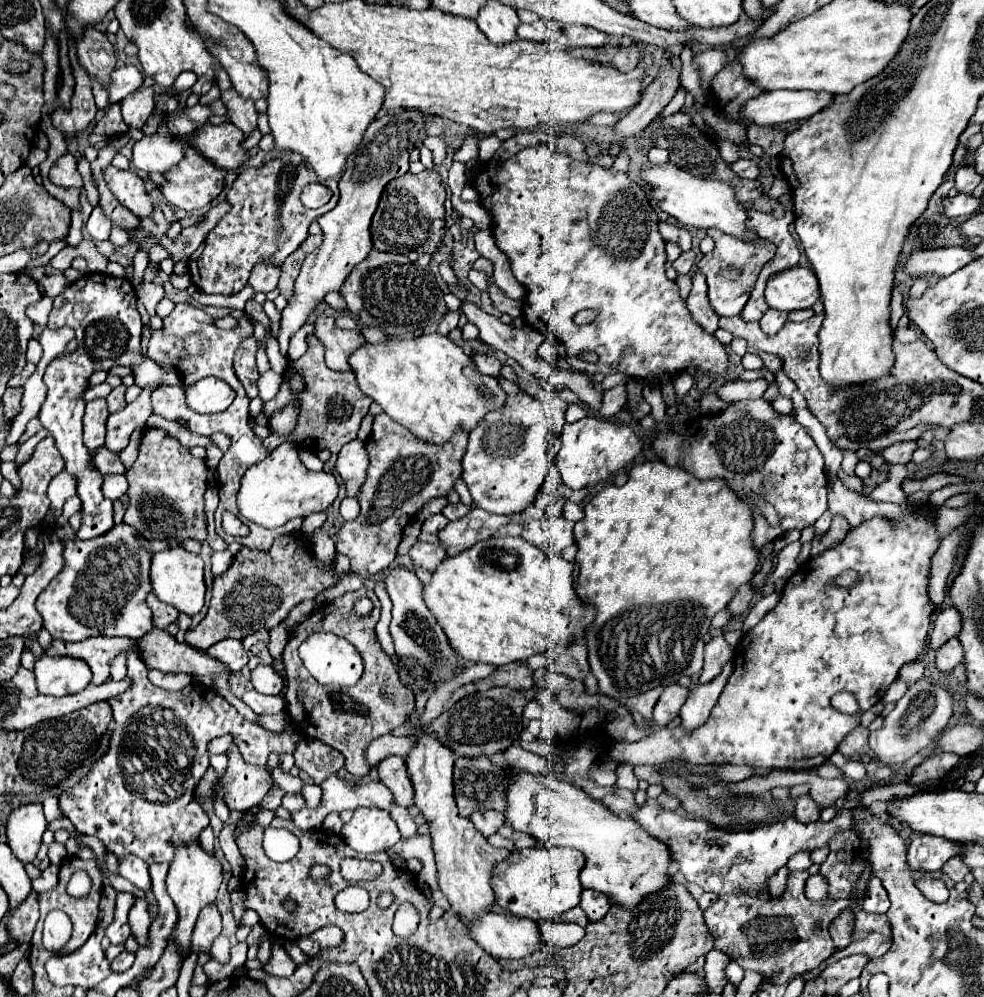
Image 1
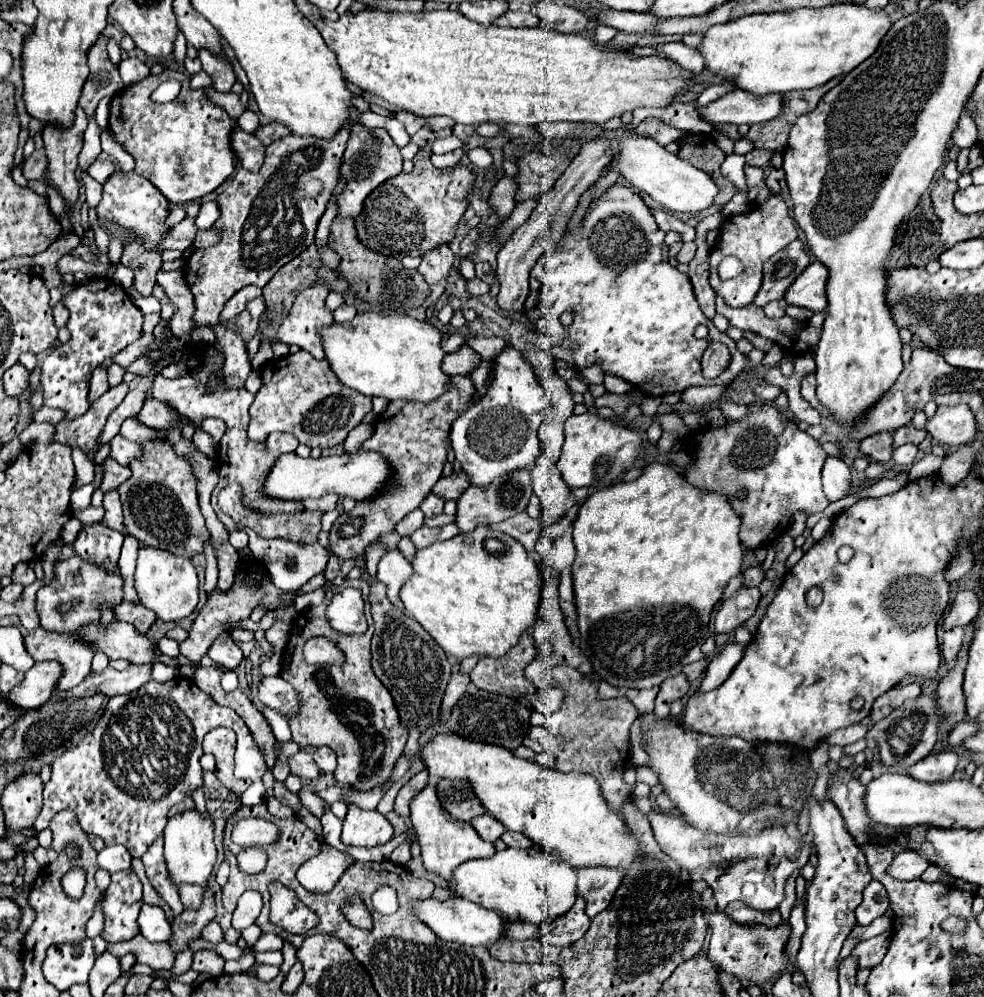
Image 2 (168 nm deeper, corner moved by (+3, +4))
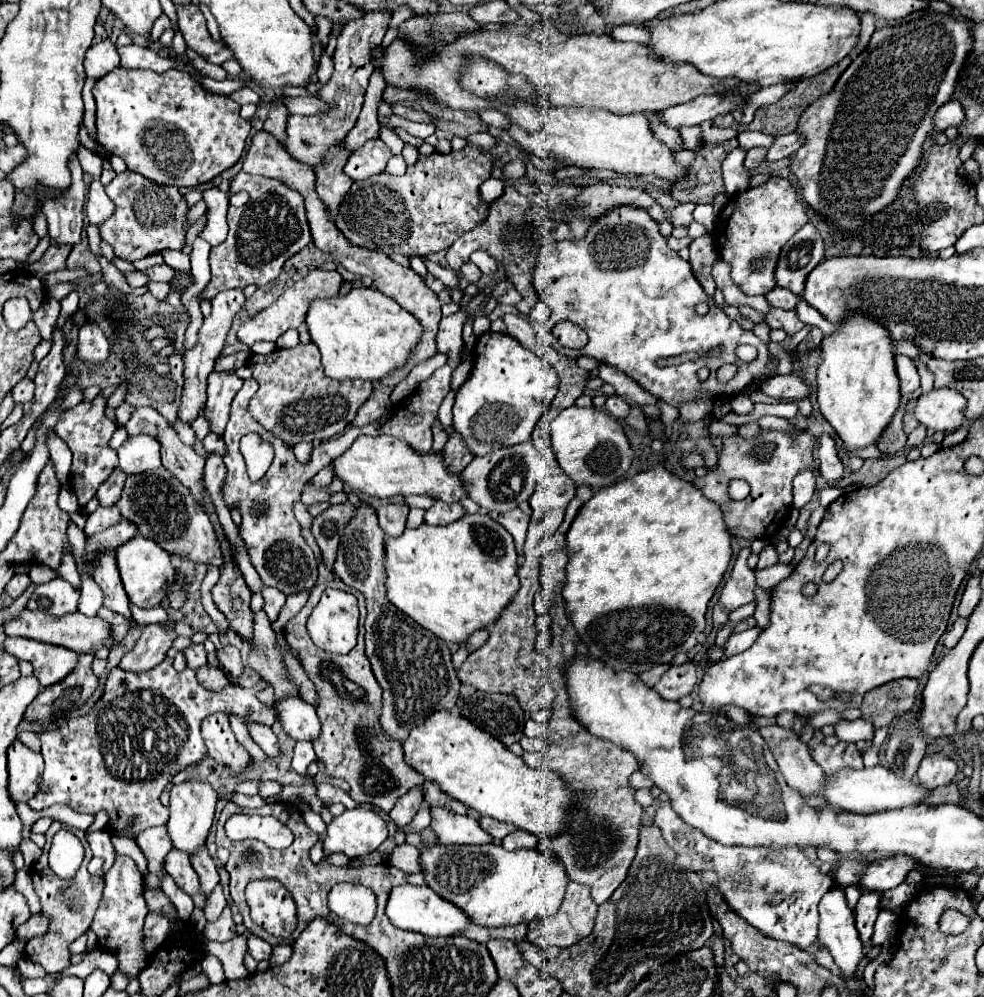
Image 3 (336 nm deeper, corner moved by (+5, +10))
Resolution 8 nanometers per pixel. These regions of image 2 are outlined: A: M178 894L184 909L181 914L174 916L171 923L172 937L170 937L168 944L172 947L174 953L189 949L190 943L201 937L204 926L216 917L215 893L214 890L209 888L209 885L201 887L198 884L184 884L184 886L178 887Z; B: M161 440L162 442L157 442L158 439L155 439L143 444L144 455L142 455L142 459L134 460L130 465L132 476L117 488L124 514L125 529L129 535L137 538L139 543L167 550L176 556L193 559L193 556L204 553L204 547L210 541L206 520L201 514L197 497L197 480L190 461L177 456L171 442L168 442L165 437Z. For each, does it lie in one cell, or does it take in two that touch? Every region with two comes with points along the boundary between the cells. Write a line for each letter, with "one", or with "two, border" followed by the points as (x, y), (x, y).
A: two, border (204, 887), (205, 891), (200, 905), (196, 908), (184, 908)
B: one

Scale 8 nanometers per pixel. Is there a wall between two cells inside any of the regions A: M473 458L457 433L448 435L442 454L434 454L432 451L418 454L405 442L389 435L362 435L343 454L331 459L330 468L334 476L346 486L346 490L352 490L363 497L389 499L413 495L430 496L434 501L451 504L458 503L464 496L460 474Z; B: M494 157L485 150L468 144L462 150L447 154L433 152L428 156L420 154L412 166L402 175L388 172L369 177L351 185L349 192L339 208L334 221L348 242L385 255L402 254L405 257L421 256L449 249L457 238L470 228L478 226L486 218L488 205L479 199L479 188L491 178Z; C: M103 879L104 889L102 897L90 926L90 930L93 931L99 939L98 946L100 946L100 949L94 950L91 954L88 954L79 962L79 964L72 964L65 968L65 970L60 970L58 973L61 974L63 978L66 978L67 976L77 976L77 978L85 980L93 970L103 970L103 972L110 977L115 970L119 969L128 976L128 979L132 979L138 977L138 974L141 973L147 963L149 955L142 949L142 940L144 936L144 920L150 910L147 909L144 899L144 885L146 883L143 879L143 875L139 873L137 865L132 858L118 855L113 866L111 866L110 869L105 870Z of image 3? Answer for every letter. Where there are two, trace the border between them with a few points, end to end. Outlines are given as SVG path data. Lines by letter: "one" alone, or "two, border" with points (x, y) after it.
A: two, border (442, 454), (441, 459), (444, 466), (451, 473), (459, 475)
B: one
C: two, border (100, 949), (108, 949), (115, 956), (118, 968)

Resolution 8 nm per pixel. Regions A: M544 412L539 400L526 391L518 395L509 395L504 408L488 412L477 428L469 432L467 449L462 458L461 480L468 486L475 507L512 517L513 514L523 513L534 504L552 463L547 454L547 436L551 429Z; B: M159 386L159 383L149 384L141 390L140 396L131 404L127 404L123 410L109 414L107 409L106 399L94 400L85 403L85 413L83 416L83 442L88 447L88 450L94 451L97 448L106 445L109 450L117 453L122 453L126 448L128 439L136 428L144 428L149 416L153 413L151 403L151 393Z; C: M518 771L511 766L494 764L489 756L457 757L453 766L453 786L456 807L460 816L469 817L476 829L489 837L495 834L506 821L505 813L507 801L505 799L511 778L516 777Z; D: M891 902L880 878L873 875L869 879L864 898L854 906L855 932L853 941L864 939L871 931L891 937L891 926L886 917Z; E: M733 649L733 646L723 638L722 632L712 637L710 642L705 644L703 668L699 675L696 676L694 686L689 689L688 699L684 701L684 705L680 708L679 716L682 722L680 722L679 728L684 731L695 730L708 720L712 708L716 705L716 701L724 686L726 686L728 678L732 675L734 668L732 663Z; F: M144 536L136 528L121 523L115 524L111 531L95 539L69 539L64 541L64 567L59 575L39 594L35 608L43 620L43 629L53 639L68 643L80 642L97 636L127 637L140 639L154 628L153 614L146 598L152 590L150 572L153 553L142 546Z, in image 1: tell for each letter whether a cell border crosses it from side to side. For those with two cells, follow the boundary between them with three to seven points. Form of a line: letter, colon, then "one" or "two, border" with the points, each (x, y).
A: one
B: two, border (109, 414), (105, 422), (105, 444)
C: two, border (503, 812), (490, 808), (475, 810), (468, 816)
D: two, border (859, 904), (866, 911), (884, 913)
E: two, border (731, 661), (729, 660), (710, 681), (694, 686)
F: one

